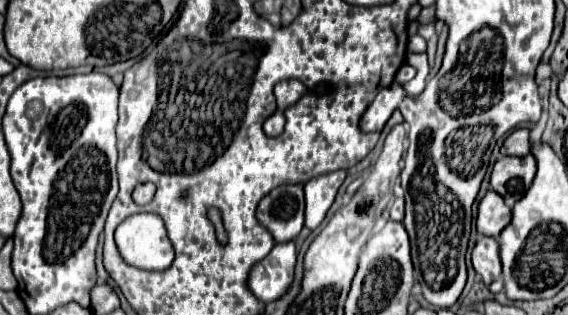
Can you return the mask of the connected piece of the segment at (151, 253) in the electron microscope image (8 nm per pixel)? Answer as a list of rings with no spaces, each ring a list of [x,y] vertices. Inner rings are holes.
[[[135,213],[129,215],[115,231],[115,243],[123,255],[123,259],[129,265],[135,265],[139,269],[147,271],[161,271],[167,269],[173,263],[173,245],[167,237],[165,223],[159,215],[155,213]]]

